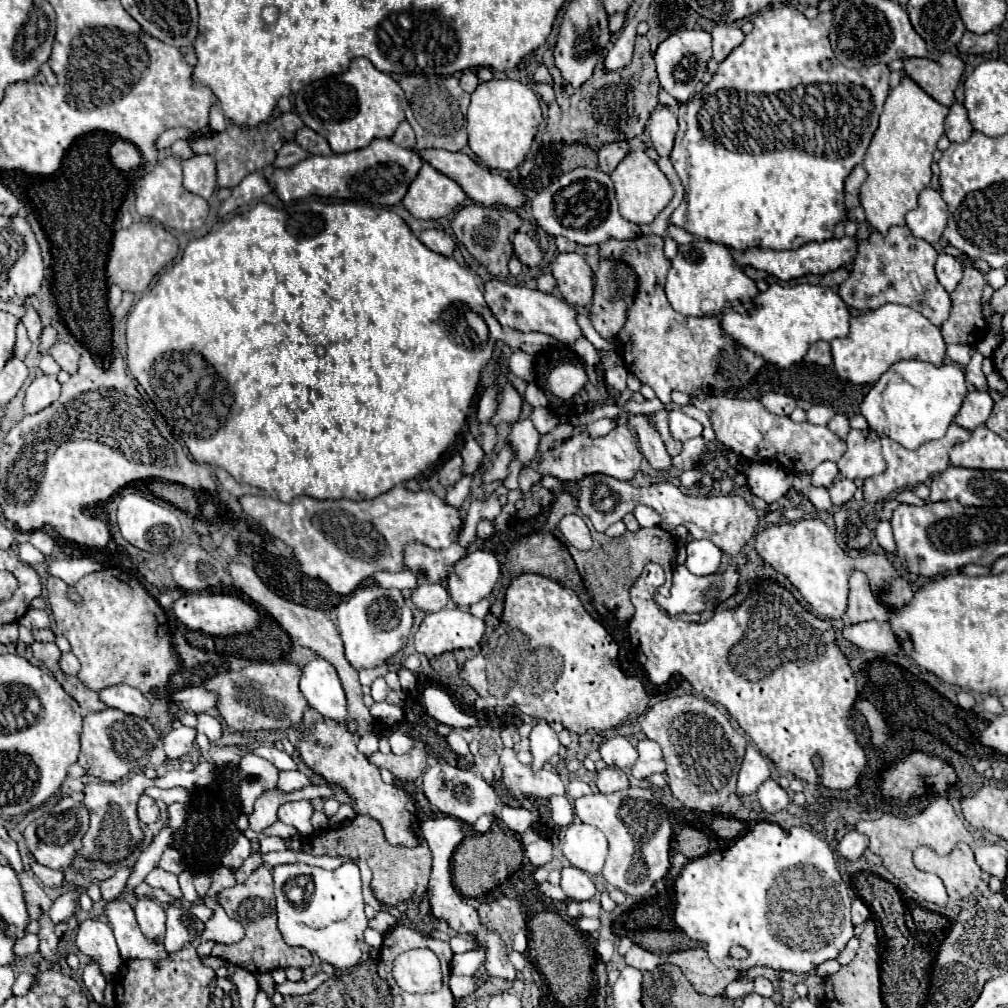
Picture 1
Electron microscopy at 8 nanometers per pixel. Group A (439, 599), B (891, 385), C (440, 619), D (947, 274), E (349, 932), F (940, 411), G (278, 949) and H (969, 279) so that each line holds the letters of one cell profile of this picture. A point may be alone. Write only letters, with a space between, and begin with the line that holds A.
A
B F
C
D
E
G
H

